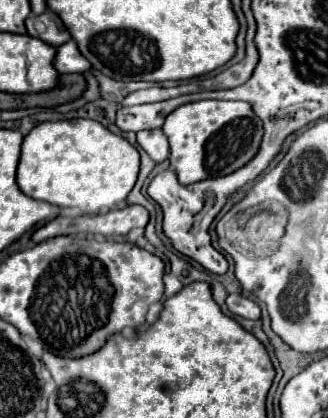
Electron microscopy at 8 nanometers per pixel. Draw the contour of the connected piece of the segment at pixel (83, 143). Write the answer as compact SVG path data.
M92 119L44 121L36 125L22 141L16 181L20 191L34 199L48 201L58 207L78 207L84 213L98 213L102 207L112 209L116 203L128 197L136 183L138 167L140 167L138 151L124 137L110 133L98 121Z

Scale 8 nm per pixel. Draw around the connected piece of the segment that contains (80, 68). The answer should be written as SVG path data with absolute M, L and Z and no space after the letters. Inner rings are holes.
M74 41L56 47L56 55L54 55L52 65L58 73L84 73L90 69L90 63L80 55Z

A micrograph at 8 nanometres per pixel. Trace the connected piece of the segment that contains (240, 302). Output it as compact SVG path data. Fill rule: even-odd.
M228 295L226 305L228 305L232 315L244 317L244 319L260 319L260 307L252 299L248 299L248 297Z

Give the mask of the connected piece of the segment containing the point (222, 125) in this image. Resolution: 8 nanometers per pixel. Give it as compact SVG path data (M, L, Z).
M194 101L174 109L162 129L144 129L136 133L138 145L156 161L170 161L182 185L210 177L228 175L246 165L258 151L262 139L262 121L244 101Z

